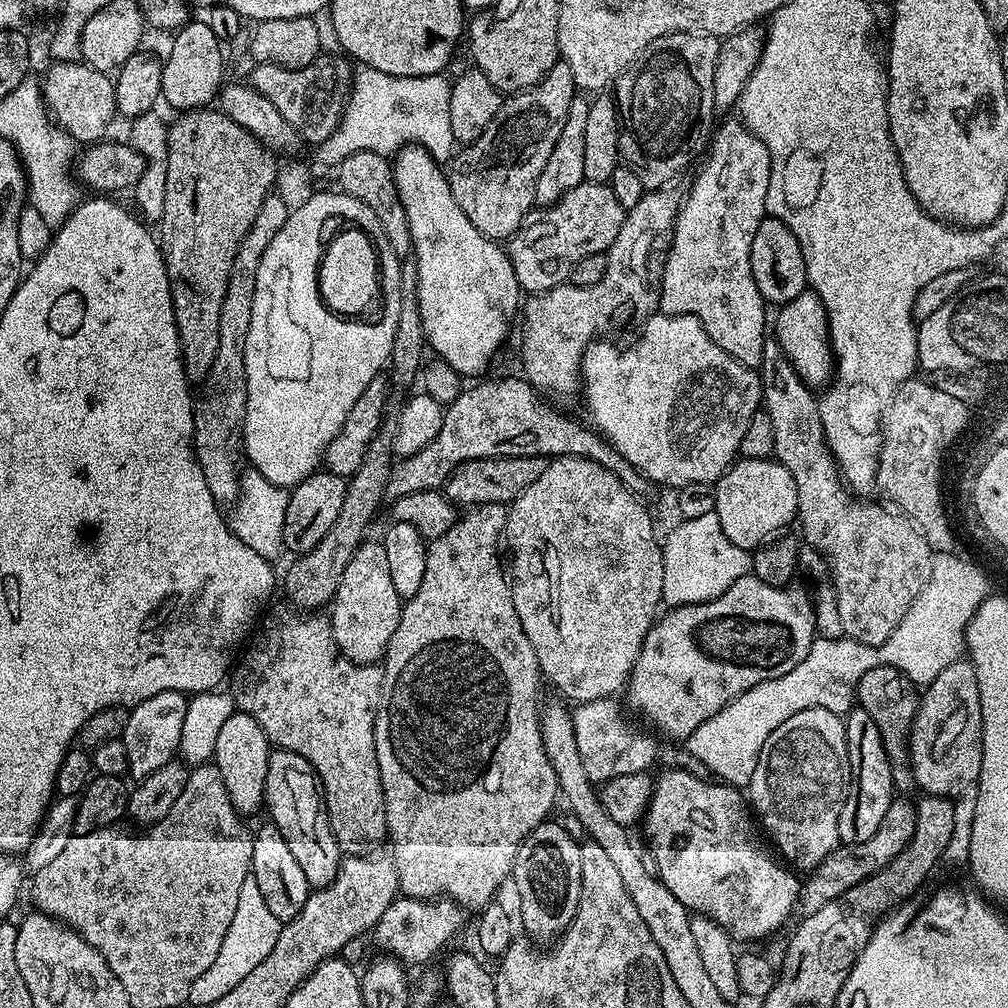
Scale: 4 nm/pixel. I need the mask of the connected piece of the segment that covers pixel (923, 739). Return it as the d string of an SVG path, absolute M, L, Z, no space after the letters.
M956 660L932 684L923 689L918 700L916 717L912 723L912 733L908 736L908 758L912 776L921 793L930 796L955 798L962 793L975 789L976 781L982 770L982 706L978 690L978 674L971 660Z

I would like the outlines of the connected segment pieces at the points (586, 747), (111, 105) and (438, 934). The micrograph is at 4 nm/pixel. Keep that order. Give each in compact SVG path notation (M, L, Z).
M616 698L585 700L571 709L574 742L582 757L582 766L586 766L586 774L596 786L605 784L612 778L622 778L622 774L648 772L656 760L657 737L651 731L648 733L635 728L624 717L625 709L622 704L620 709L618 701Z
M61 60L49 63L48 73L42 76L42 91L44 93L44 107L48 109L49 116L56 121L56 126L66 134L70 134L79 145L95 144L100 136L112 124L112 119L117 119L116 110L116 85L113 77L107 72L99 72L97 68L90 67L83 62Z
M401 895L395 899L390 906L387 906L386 912L382 918L378 919L376 927L370 932L371 938L376 939L376 944L384 954L391 954L405 966L411 964L424 964L427 960L432 960L448 942L455 938L464 928L465 909L461 908L455 900L440 898L437 900L415 900L413 896Z

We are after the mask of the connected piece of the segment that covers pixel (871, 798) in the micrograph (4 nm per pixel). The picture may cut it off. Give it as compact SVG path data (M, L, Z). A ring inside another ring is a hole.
M859 706L843 717L846 746L849 748L850 770L852 781L849 782L849 796L842 806L838 818L838 840L840 844L866 842L878 830L882 818L886 818L886 810L890 810L894 793L892 793L892 772L894 765L888 761L888 755L882 742L882 734L878 734L878 726L874 726L874 718L866 714Z

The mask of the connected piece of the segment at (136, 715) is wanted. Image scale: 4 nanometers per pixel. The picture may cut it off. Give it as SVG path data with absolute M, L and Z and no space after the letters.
M166 690L132 706L121 740L126 746L128 772L141 780L171 763L179 751L189 699L180 691Z

